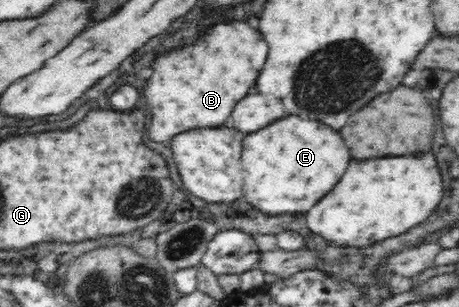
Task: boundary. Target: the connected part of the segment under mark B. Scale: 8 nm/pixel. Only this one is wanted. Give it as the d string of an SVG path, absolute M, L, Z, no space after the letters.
M239 21L215 25L193 47L177 51L177 59L159 59L153 81L145 89L151 107L151 139L165 143L179 133L225 125L235 105L249 95L265 61L265 39Z

